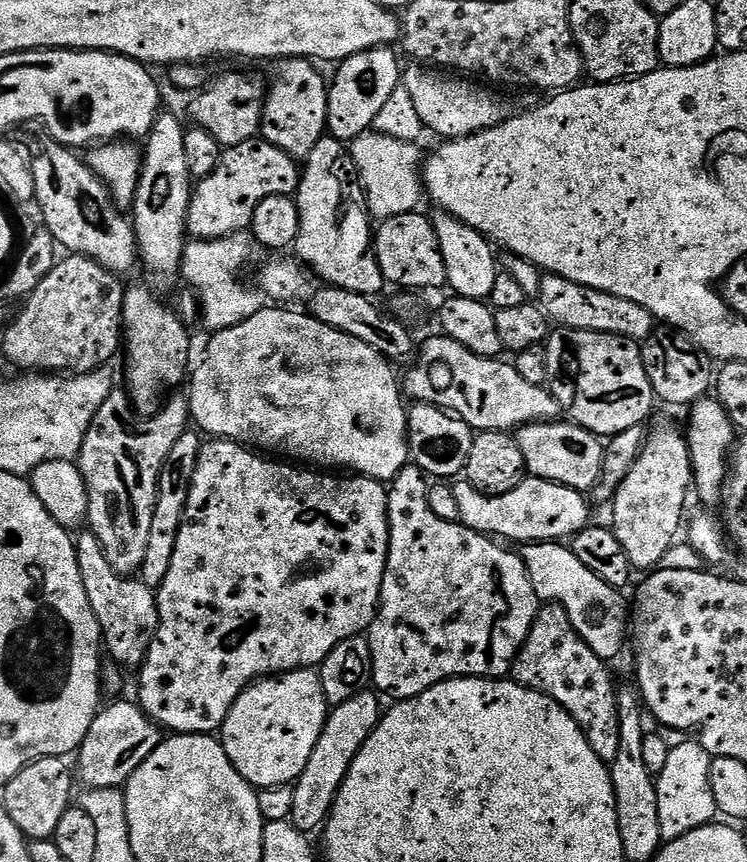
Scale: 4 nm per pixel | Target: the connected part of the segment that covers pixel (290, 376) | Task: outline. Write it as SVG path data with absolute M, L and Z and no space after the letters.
M265 306L258 314L254 314L254 318L246 318L246 322L238 322L238 326L230 326L221 332L211 333L212 341L205 346L204 357L201 358L200 365L196 369L194 369L195 367L191 369L190 383L187 385L189 388L188 392L186 391L186 399L191 423L208 438L234 440L237 444L243 444L264 454L275 454L277 457L287 458L292 462L319 466L324 470L349 468L347 470L349 473L367 476L370 480L390 482L410 460L408 455L408 412L406 407L404 408L405 401L402 399L402 388L398 383L398 376L392 373L393 365L385 360L382 354L378 354L378 350L366 346L366 342L358 342L358 338L350 338L346 334L318 322L312 315L304 313L303 316L302 313L296 311L300 310L289 310L284 306Z

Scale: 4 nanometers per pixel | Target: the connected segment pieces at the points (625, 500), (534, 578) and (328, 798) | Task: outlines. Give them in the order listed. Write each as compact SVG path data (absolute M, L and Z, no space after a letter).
M668 424L658 425L647 433L644 449L610 501L610 527L618 542L622 542L622 550L633 569L656 570L663 565L664 555L677 543L676 535L681 535L686 520L684 507L693 488L692 455L688 453L685 433Z
M552 541L550 543L521 545L518 554L526 566L536 596L543 603L559 604L567 614L572 629L585 644L590 646L590 650L606 662L615 661L616 657L625 651L630 632L630 610L627 599L624 600L623 598L624 594L619 589L610 587L608 583L604 583L600 578L595 577L573 554L571 547L563 543Z
M365 690L350 698L350 702L337 704L329 711L328 721L310 754L310 762L306 762L306 770L302 770L292 788L294 806L290 819L299 832L312 834L315 828L316 831L323 829L349 766L354 762L358 750L362 750L366 738L370 738L380 723L382 707L379 699L381 697L375 691Z

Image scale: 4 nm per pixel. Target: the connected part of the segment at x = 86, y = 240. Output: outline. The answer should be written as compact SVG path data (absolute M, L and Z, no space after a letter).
M51 138L45 140L45 144L32 144L26 148L28 165L34 174L34 204L35 207L40 207L40 212L44 215L43 227L48 228L57 245L65 253L90 258L106 270L117 274L125 274L124 272L130 271L132 267L137 267L136 229L132 227L131 219L116 207L108 188L88 169L87 163L81 157L80 160L76 157L79 155L73 149L57 144Z

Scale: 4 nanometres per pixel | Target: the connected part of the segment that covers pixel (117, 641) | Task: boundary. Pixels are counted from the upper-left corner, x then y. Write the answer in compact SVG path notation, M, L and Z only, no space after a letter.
M81 531L75 537L74 543L78 558L78 574L82 574L82 586L86 586L86 598L90 598L92 618L100 627L102 648L107 659L125 670L139 670L148 657L154 634L160 625L156 592L145 586L139 578L117 575L113 567L106 562L102 546L98 546L98 538L94 538L92 531Z

